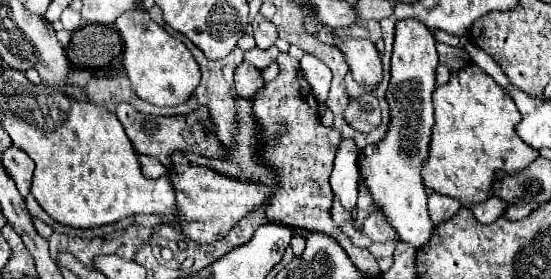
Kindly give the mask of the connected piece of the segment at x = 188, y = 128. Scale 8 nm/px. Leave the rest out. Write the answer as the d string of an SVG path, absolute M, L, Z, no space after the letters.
M120 103L116 107L116 115L120 119L120 123L126 129L126 135L130 137L136 153L140 155L150 155L156 157L164 167L170 169L172 159L170 155L174 151L192 151L198 153L206 159L224 159L226 157L226 149L222 145L222 141L214 135L210 135L210 139L204 139L204 135L208 135L208 131L204 129L204 123L208 123L208 109L196 109L188 115L174 115L174 117L156 117L156 115L144 115L140 111L136 111L132 105L128 103Z

